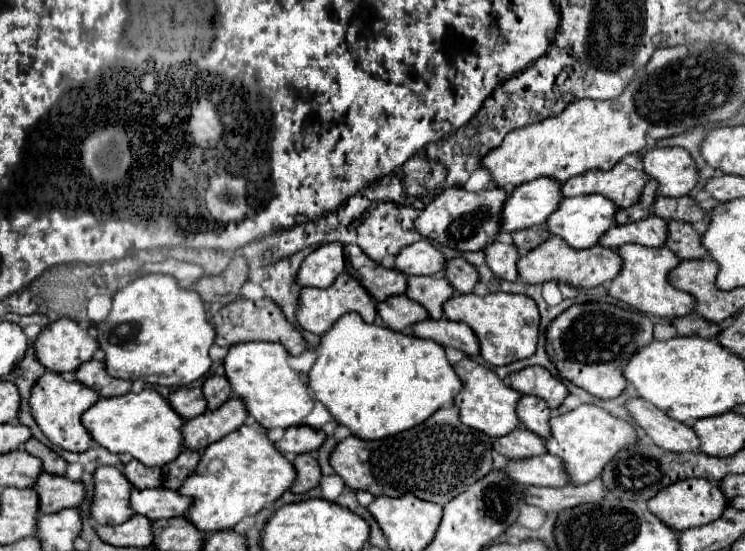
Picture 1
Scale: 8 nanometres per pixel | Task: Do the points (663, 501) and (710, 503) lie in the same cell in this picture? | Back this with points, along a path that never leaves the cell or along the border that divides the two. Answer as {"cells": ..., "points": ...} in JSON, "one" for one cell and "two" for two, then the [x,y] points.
{"cells":"one","points":[[675,507]]}

